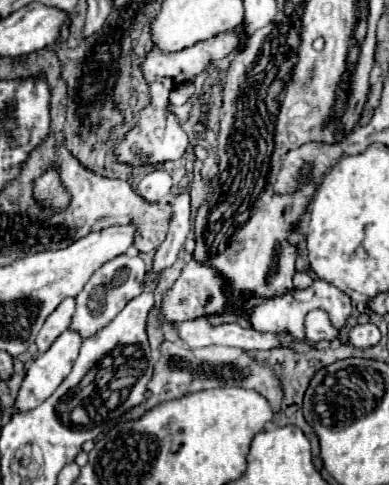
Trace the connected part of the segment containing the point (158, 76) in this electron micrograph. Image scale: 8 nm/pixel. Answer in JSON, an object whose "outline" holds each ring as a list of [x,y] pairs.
{"outline":[[[232,30],[232,32],[224,32],[224,34],[218,34],[216,38],[212,40],[204,40],[204,42],[198,42],[194,44],[192,48],[186,48],[182,52],[174,52],[174,54],[162,54],[158,48],[152,48],[142,64],[142,70],[144,70],[144,78],[148,82],[162,82],[166,88],[174,88],[178,84],[184,84],[184,82],[190,82],[192,78],[196,78],[196,74],[204,72],[212,62],[218,62],[222,60],[224,56],[228,56],[234,46],[238,46],[240,38],[238,34]]]}

